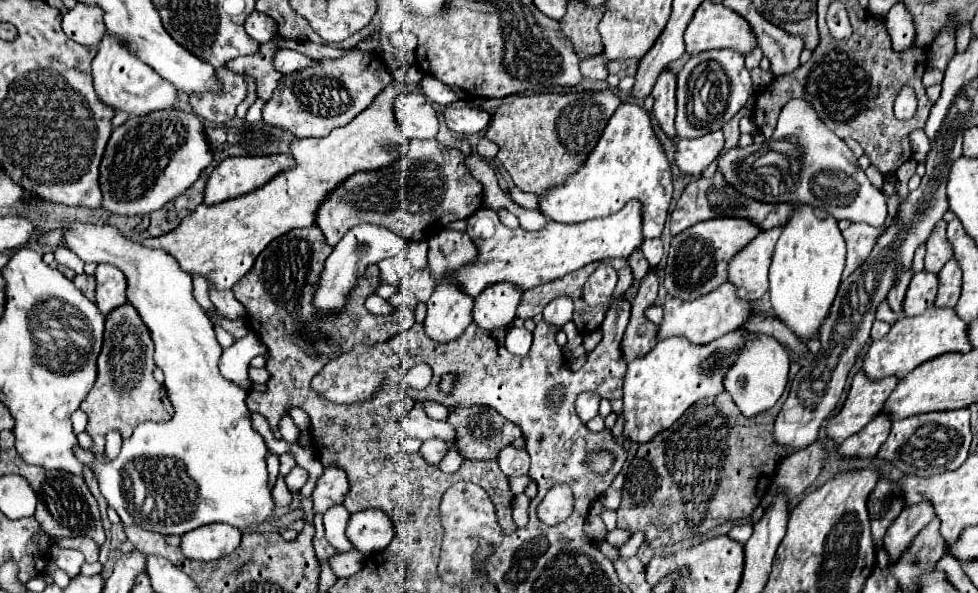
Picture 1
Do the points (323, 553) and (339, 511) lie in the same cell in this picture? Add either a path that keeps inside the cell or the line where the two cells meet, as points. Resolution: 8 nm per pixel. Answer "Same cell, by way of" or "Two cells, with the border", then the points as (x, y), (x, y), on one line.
Two cells, with the border (324, 513), (323, 522), (326, 532), (326, 539), (329, 541), (329, 544), (331, 544), (331, 546), (335, 548), (335, 550), (338, 550), (338, 552)

